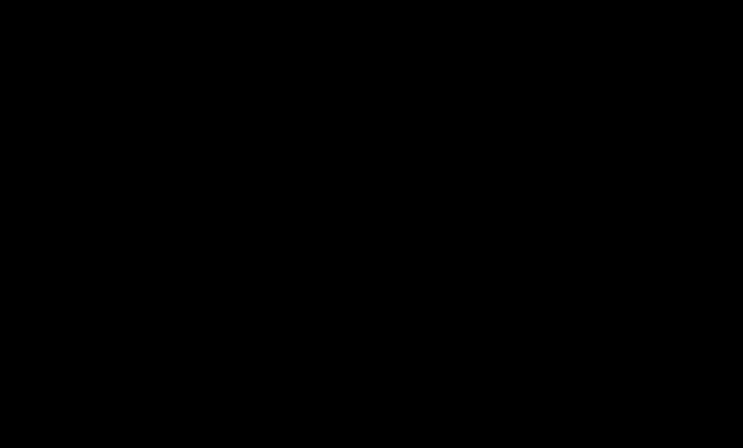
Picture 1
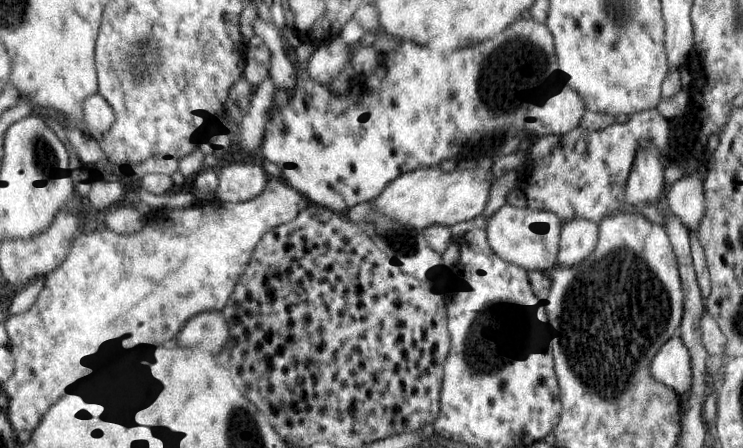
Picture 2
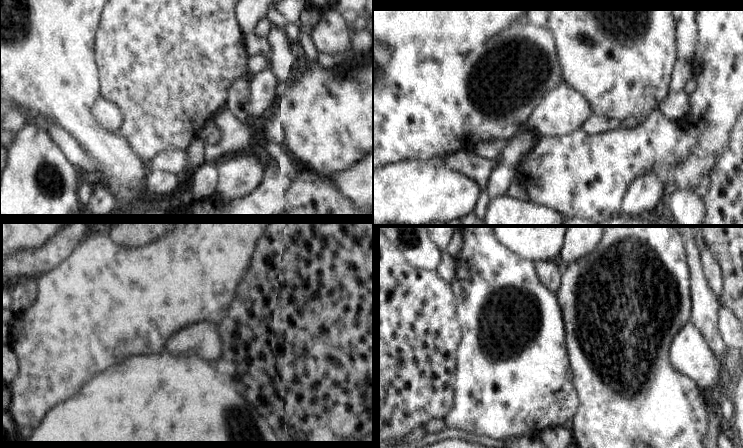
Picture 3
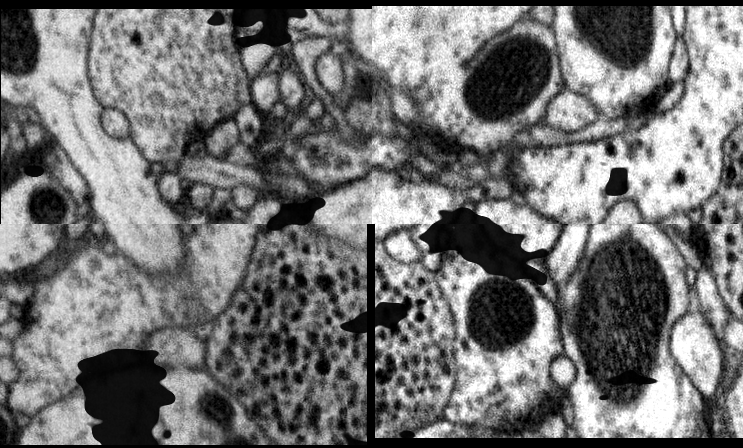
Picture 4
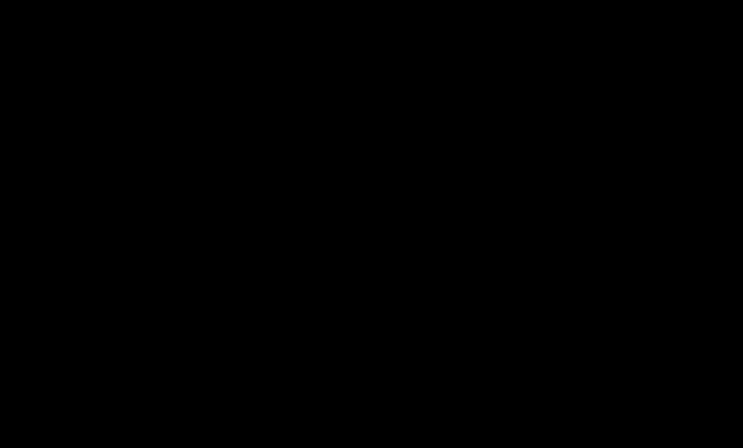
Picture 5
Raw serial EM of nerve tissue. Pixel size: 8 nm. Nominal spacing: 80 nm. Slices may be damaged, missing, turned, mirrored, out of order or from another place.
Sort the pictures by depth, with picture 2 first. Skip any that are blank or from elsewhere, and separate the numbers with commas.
2, 3, 4

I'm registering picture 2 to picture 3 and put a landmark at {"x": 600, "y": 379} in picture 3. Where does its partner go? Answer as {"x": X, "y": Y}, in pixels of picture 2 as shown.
{"x": 583, "y": 388}

